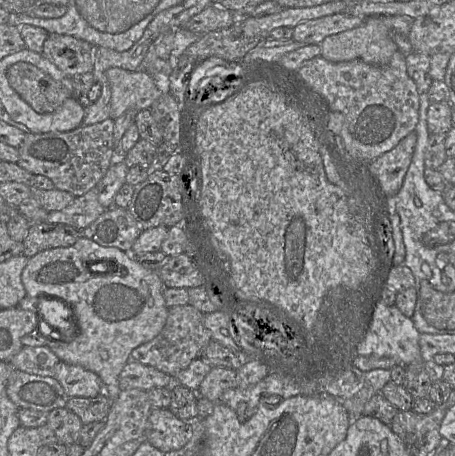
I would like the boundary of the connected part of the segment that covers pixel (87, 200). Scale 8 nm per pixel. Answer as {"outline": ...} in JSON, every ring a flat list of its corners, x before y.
{"outline":[[95,186,64,209,48,212,45,222,66,224,82,231,106,210,98,201,98,187]]}

